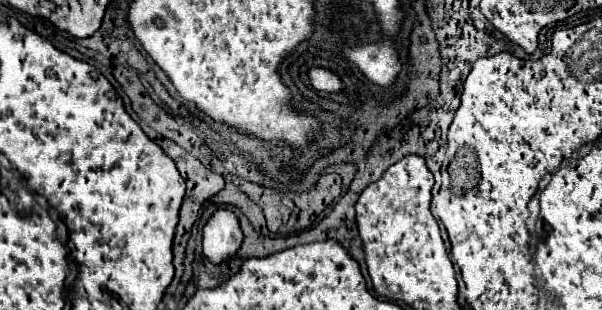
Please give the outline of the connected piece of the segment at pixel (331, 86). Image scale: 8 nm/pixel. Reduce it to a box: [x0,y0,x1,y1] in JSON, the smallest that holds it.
[309,68,343,92]

